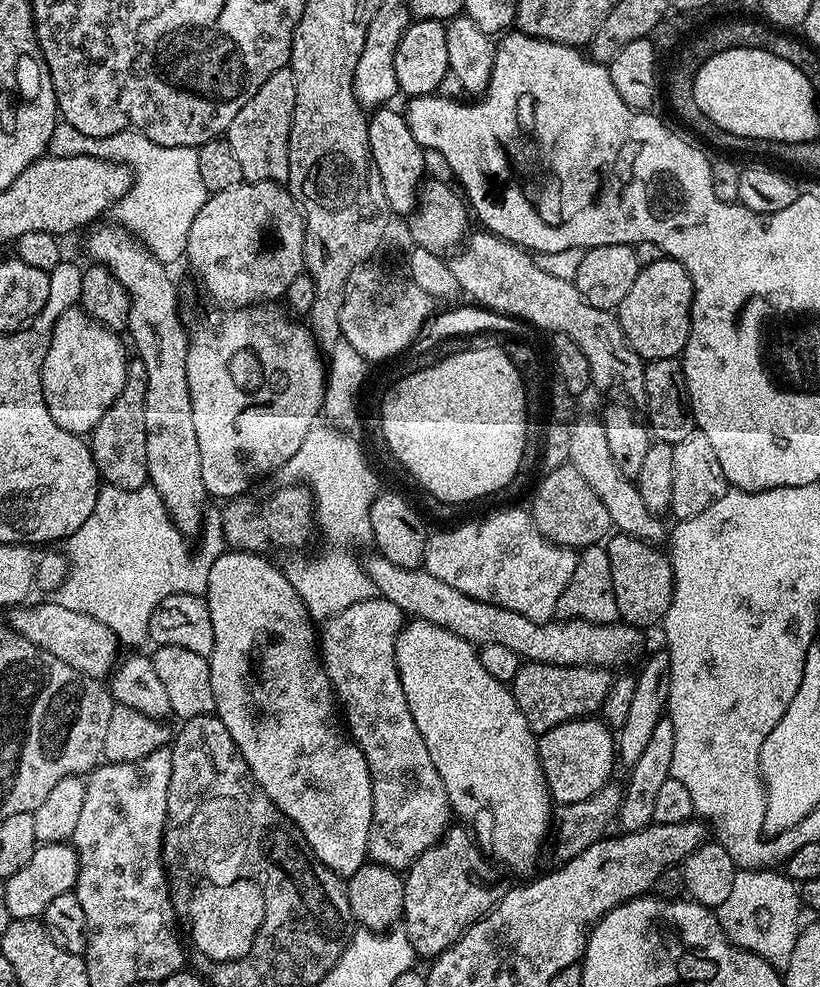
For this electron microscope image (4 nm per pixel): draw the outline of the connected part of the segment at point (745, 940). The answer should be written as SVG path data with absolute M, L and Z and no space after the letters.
M772 870L737 871L734 887L715 913L731 943L745 952L758 954L777 970L783 970L788 967L790 954L794 954L796 940L802 931L802 905L794 881L787 874L776 874Z

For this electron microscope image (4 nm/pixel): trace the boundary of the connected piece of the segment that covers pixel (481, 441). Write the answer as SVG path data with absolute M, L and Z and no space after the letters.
M481 346L466 353L454 354L444 361L438 361L428 369L420 369L417 372L409 372L402 375L397 382L396 388L392 388L384 396L384 405L380 408L380 428L384 431L384 440L388 448L404 463L404 468L414 476L422 487L436 500L445 500L448 504L464 504L467 500L480 500L499 488L504 488L516 476L520 463L524 460L524 447L528 444L528 415L530 409L524 394L524 383L515 366L510 362L507 351L501 348L487 348Z

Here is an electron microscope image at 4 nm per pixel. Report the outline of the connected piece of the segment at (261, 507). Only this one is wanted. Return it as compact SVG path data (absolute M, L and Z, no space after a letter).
M280 486L273 496L265 500L255 500L252 494L245 494L227 501L222 508L222 530L224 542L229 549L238 552L254 552L257 554L271 553L271 548L292 548L288 550L300 550L304 543L312 536L312 518L314 519L313 497L309 489L304 486Z

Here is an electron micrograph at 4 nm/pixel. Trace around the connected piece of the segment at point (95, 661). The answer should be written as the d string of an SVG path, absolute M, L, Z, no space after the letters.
M55 602L31 604L13 607L7 613L6 619L15 632L34 642L34 646L42 646L42 650L54 654L54 658L62 658L66 666L83 672L93 680L103 681L111 677L122 645L106 622L98 622L98 618L90 618L90 614L78 614L78 610L70 610Z

